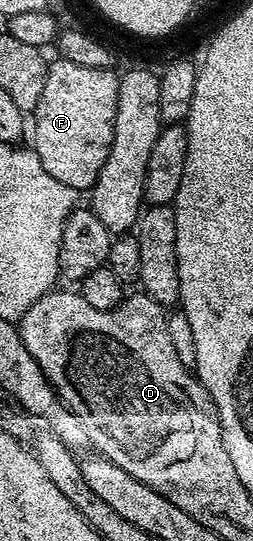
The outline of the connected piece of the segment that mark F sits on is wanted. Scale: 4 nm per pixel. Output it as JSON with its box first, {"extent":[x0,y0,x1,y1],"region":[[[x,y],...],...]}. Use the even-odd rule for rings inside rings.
{"extent":[32,59,117,190],"region":[[[54,59],[49,64],[49,73],[43,86],[43,94],[39,98],[39,106],[35,113],[37,125],[32,125],[33,144],[38,158],[41,159],[43,170],[51,174],[63,186],[74,190],[92,189],[93,183],[99,178],[99,170],[103,170],[103,162],[107,162],[107,154],[113,145],[113,119],[117,113],[117,82],[116,71],[107,68],[79,66],[70,60]]]}

